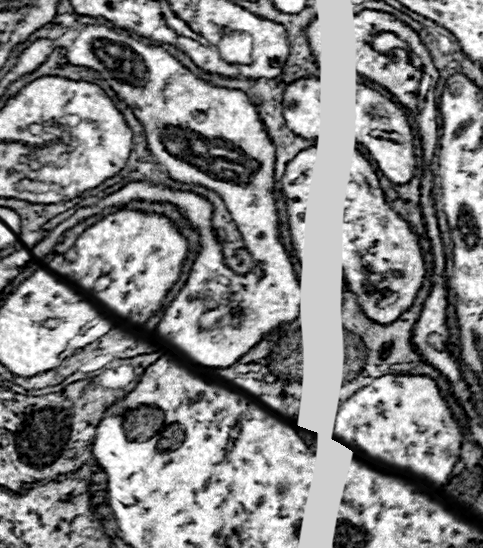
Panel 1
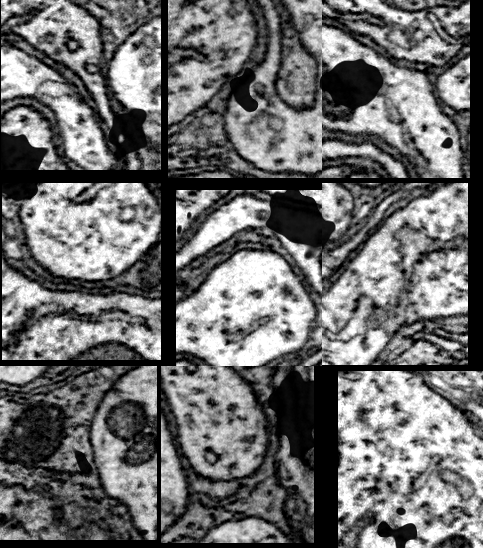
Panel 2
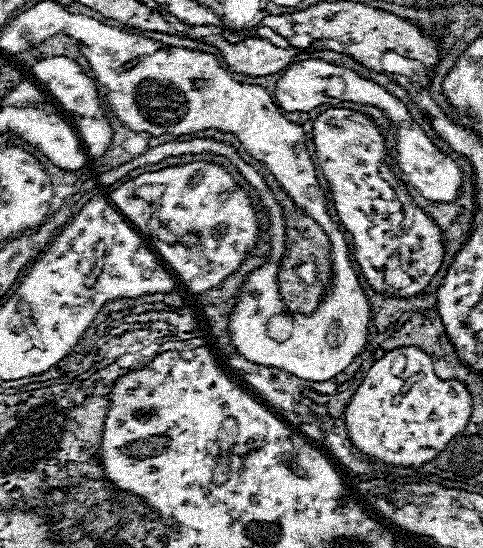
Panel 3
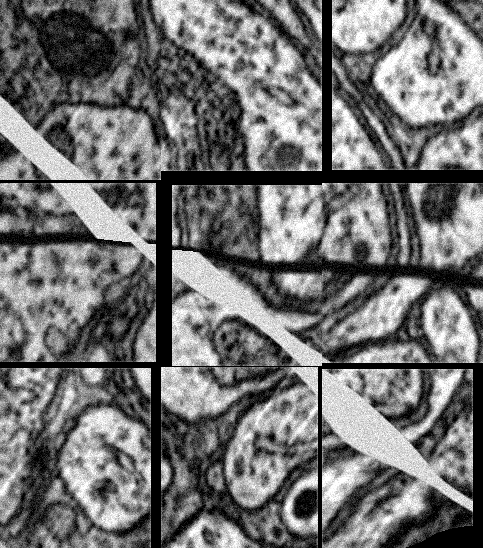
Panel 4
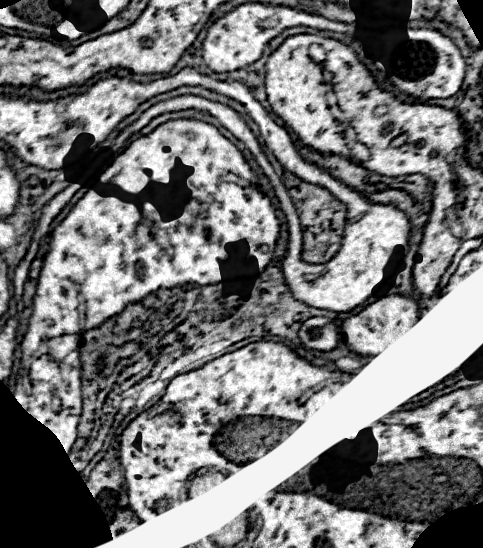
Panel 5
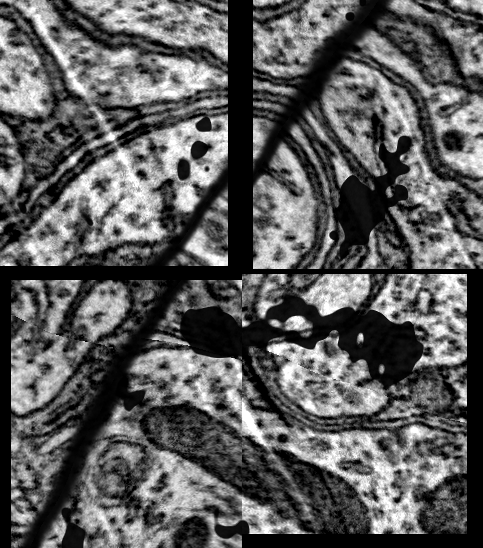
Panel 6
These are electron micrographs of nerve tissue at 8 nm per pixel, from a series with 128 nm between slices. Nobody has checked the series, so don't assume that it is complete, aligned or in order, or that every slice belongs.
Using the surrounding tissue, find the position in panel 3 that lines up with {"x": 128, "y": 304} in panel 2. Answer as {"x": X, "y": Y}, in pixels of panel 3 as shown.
{"x": 430, "y": 507}

